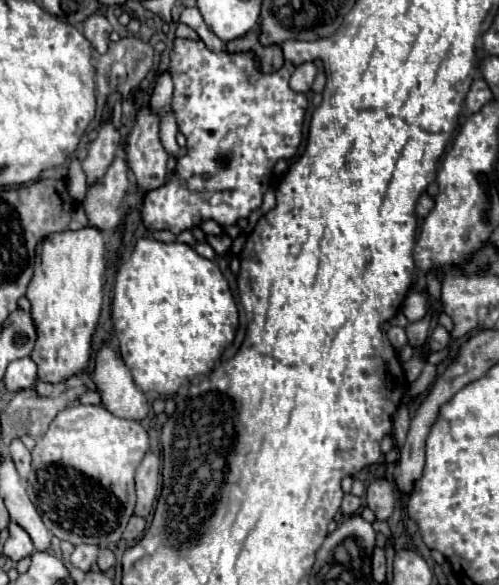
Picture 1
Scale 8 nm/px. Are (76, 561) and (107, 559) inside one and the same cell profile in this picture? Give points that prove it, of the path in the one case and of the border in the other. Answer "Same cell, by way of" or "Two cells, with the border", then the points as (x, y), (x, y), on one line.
Two cells, with the border (95, 567), (100, 546)

